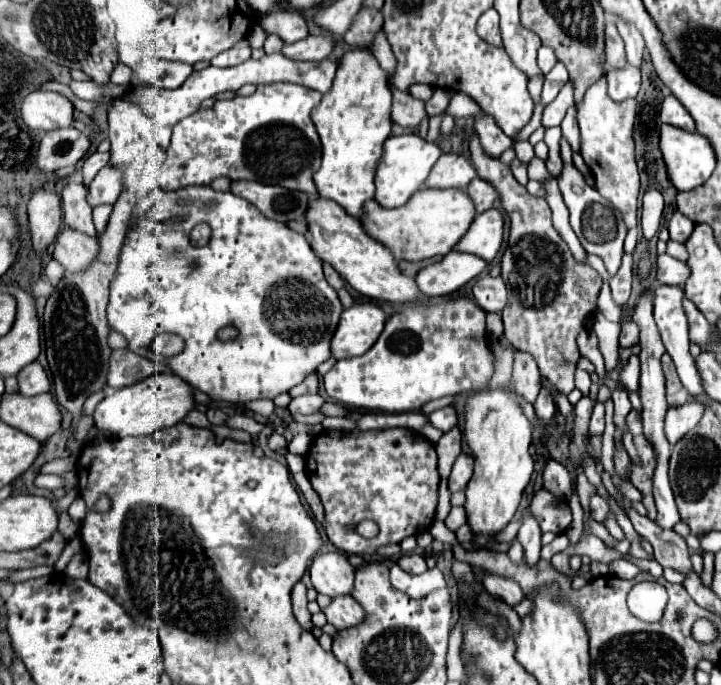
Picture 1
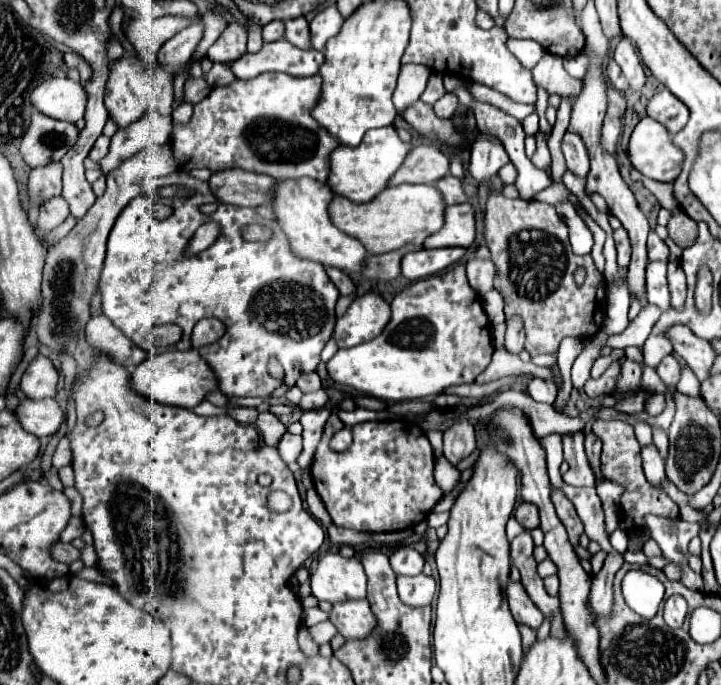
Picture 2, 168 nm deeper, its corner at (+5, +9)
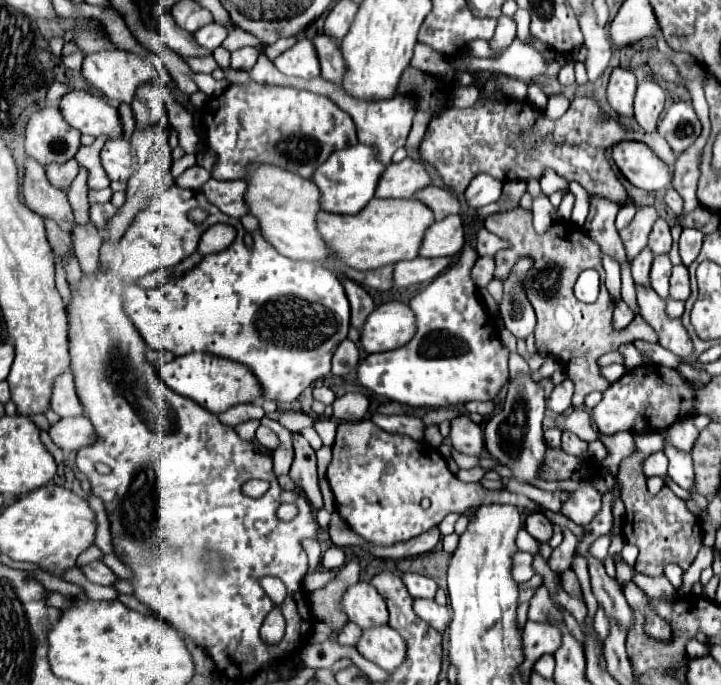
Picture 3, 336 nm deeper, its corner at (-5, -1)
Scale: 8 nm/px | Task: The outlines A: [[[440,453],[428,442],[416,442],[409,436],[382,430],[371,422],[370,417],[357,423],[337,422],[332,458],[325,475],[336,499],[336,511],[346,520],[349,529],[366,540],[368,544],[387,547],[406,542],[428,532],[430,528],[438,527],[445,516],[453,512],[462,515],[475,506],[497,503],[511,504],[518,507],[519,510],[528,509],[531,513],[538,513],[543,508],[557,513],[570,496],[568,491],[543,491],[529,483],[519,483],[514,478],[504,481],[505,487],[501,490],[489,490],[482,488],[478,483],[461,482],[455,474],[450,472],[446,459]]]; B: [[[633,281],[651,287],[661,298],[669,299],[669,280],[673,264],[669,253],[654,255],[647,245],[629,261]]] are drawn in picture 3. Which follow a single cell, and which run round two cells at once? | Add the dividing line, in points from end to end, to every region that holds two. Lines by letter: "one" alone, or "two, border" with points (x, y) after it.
A: two, border (503, 489), (512, 493), (525, 494), (531, 499), (535, 499), (543, 507)
B: two, border (655, 255), (649, 267), (648, 278), (651, 286)

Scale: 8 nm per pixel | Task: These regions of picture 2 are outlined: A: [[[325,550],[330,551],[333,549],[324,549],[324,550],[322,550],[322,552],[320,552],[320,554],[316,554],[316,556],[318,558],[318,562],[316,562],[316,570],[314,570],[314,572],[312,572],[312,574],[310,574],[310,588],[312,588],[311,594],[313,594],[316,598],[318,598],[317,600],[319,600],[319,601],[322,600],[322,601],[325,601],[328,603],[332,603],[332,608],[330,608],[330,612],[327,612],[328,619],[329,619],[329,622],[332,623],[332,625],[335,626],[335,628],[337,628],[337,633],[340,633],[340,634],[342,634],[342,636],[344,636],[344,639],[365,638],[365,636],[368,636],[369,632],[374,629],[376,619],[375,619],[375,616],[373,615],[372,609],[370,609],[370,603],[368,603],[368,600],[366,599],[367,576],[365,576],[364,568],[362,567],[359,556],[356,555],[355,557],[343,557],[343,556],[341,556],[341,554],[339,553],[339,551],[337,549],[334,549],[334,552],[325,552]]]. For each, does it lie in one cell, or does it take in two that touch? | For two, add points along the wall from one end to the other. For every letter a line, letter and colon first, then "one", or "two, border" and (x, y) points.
A: two, border (365, 599), (351, 598), (336, 600), (332, 603)

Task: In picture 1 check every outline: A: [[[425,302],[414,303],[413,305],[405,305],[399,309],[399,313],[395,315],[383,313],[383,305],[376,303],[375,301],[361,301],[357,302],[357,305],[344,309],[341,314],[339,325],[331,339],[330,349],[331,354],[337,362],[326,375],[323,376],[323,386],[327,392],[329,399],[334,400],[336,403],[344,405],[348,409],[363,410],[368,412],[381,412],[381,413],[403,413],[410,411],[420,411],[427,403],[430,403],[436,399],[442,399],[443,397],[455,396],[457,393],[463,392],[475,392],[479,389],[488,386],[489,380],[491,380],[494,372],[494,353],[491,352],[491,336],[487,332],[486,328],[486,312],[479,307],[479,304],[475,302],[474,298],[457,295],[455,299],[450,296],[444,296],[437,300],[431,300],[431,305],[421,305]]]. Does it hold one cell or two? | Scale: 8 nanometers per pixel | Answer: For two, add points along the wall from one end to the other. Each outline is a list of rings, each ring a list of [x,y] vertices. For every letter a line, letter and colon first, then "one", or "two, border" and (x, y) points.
A: two, border (388, 315), (380, 334), (366, 351), (356, 356), (339, 358), (337, 360)

